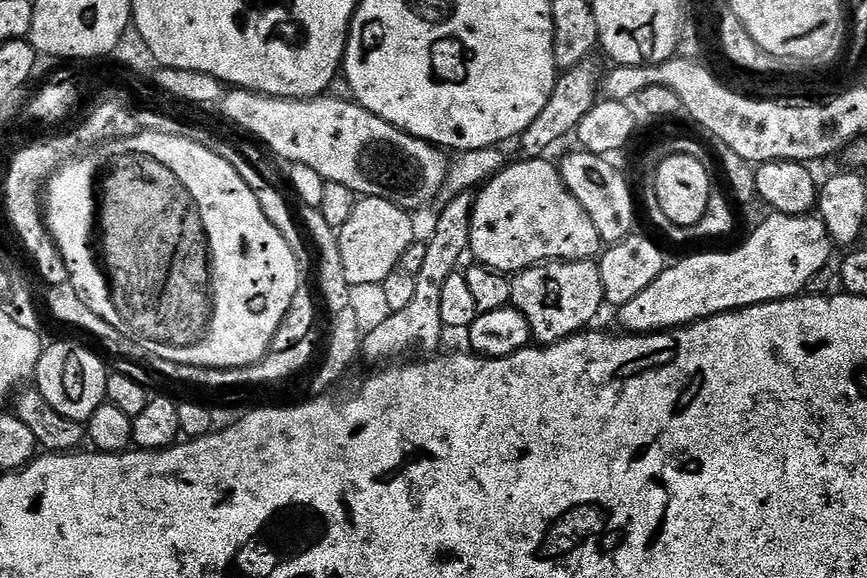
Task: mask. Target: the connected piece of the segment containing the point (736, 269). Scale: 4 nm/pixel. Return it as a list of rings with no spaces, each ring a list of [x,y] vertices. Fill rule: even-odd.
[[[781,212],[768,214],[768,217],[753,230],[745,244],[732,248],[729,252],[696,252],[677,264],[669,263],[642,294],[637,294],[630,302],[618,308],[620,324],[628,334],[651,334],[671,332],[697,320],[705,320],[723,312],[737,312],[739,308],[749,308],[755,304],[769,304],[771,300],[786,300],[801,295],[804,288],[824,267],[832,256],[834,245],[826,226],[819,215],[787,216]]]

